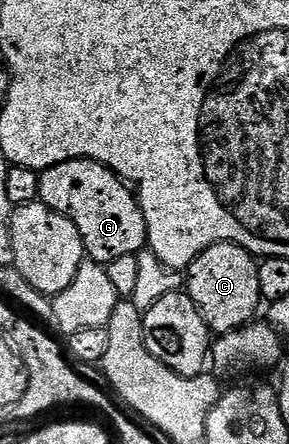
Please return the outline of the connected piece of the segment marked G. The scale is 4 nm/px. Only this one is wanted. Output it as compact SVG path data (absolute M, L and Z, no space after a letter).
M91 159L64 161L40 174L40 202L68 217L80 233L86 255L95 263L108 264L116 257L138 255L147 246L146 222L137 194L115 171Z

